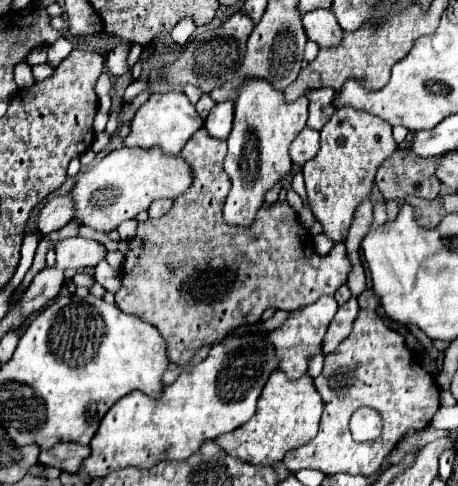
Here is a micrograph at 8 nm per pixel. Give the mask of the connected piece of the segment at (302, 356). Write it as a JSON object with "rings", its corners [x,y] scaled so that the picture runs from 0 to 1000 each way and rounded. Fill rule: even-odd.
{"rings":[[[701,611],[692,623],[679,623],[670,632],[653,632],[644,640],[635,640],[627,660],[583,689],[583,698],[592,698],[592,706],[600,710],[600,722],[609,722],[609,755],[605,759],[618,763],[627,772],[627,780],[644,784],[662,767],[670,767],[675,739],[688,726],[701,722],[705,689],[714,685],[714,673],[723,665],[723,656],[731,652],[736,632],[740,628],[736,628],[736,619],[727,611]]]}

